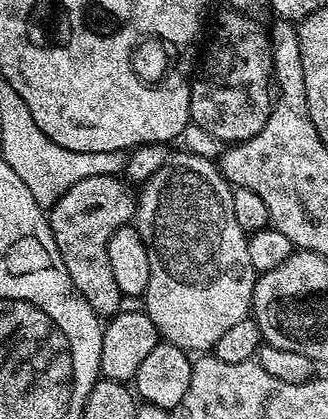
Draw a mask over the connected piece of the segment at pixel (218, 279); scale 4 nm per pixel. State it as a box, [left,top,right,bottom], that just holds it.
[135,152,259,352]

